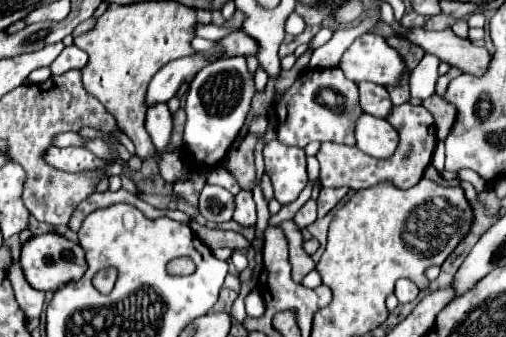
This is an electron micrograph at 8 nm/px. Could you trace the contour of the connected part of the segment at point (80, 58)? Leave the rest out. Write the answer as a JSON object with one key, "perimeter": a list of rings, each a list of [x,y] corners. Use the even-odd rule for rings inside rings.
{"perimeter":[[[68,46],[64,52],[58,56],[56,62],[52,62],[52,74],[64,74],[68,70],[82,70],[88,64],[88,54],[80,50],[78,46]]]}

